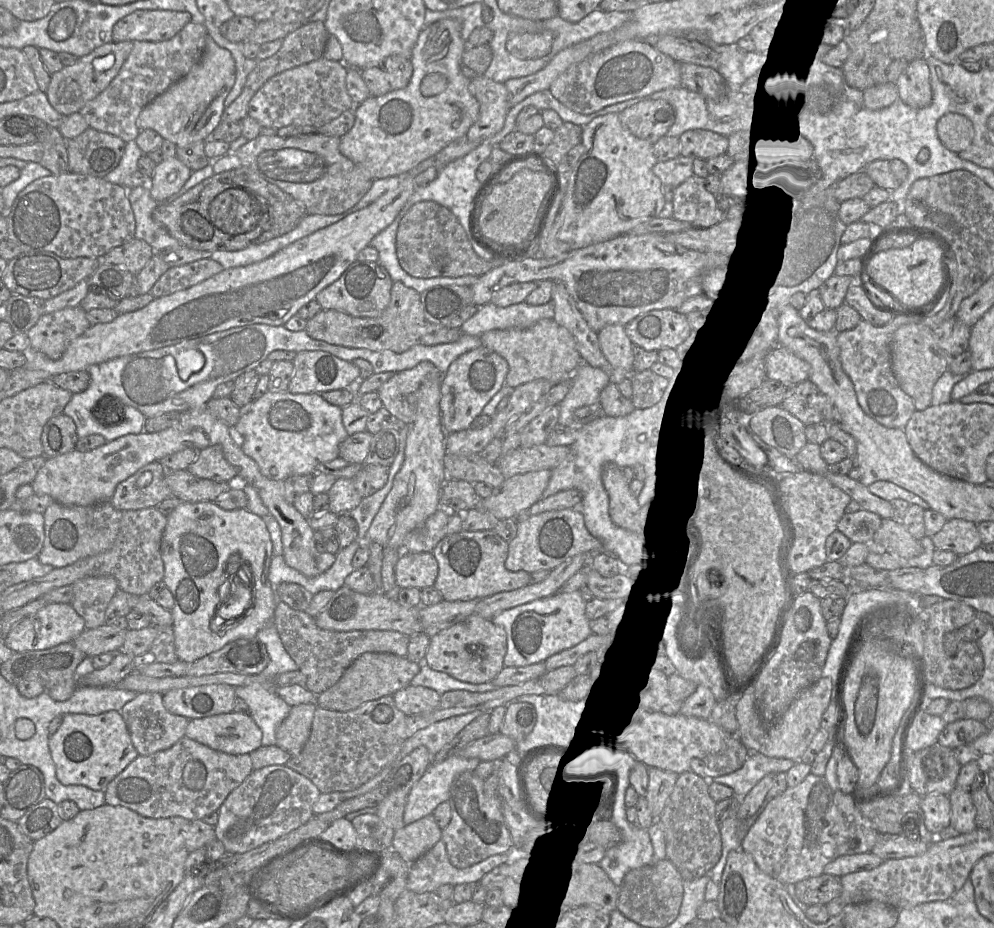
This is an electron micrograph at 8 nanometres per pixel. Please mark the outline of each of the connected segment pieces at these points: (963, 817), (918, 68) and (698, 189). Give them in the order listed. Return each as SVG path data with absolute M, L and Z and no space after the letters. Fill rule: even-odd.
M955 787L948 798L951 804L950 826L960 834L976 830L976 810L969 790Z
M925 58L912 61L895 84L899 99L908 106L923 108L931 104L930 71Z
M693 174L674 189L673 218L688 222L692 227L710 227L724 218L716 195L705 187L705 179Z

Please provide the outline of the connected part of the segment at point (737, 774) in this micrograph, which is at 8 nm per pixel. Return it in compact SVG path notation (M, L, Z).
M748 750L746 761L740 769L728 775L705 780L726 785L732 788L734 795L745 797L764 776L786 773L796 762L801 761L767 757L757 751Z

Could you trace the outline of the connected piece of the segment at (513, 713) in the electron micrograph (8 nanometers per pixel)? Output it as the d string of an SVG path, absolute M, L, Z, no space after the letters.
M514 700L506 705L500 733L510 737L517 745L533 730L537 721L537 711L533 704Z

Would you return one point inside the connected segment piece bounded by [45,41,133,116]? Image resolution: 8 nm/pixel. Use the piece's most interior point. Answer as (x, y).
(73, 86)

